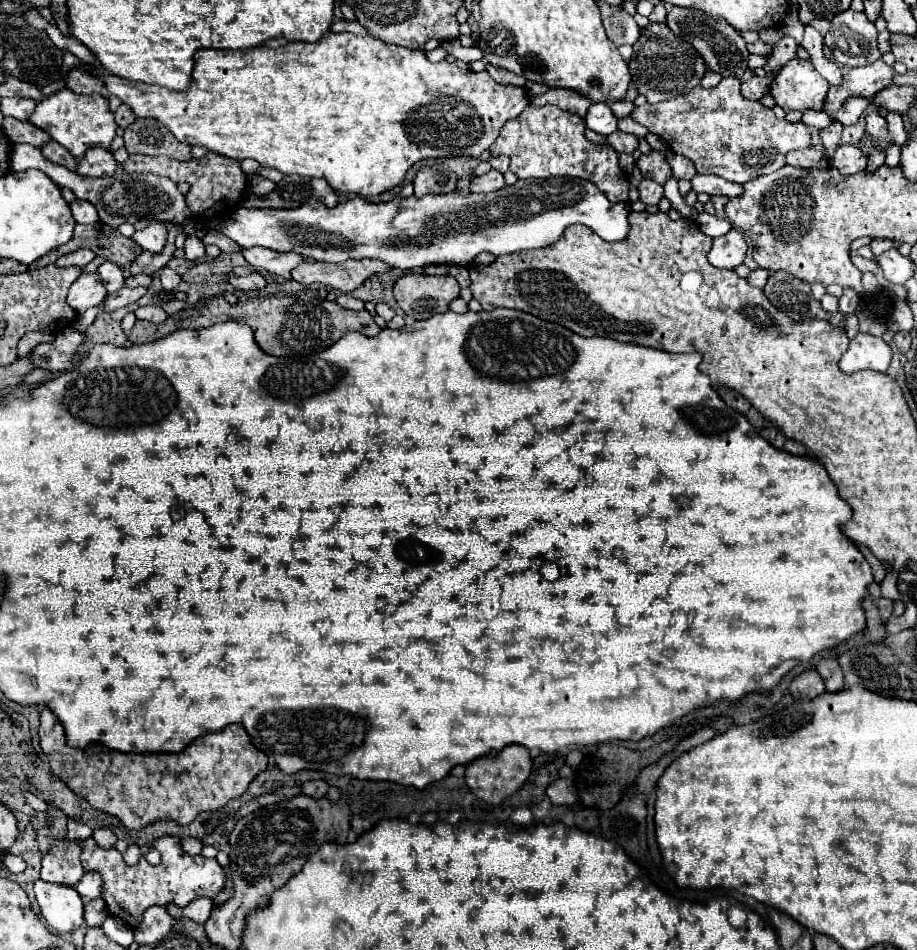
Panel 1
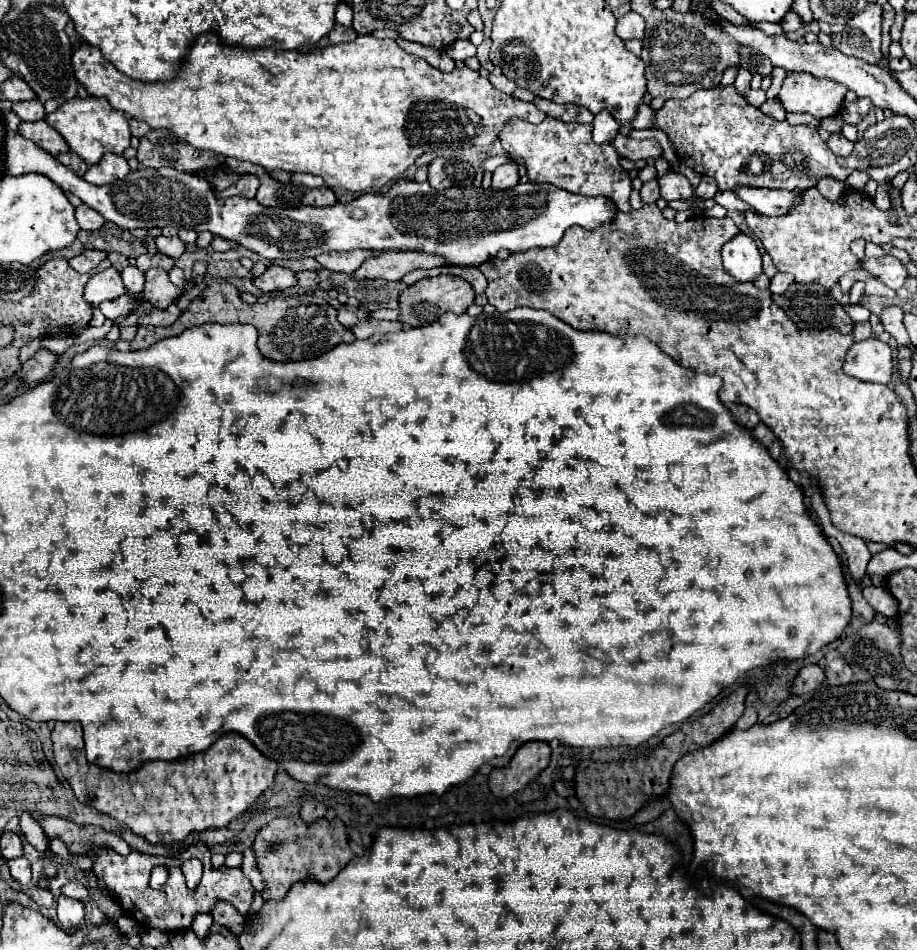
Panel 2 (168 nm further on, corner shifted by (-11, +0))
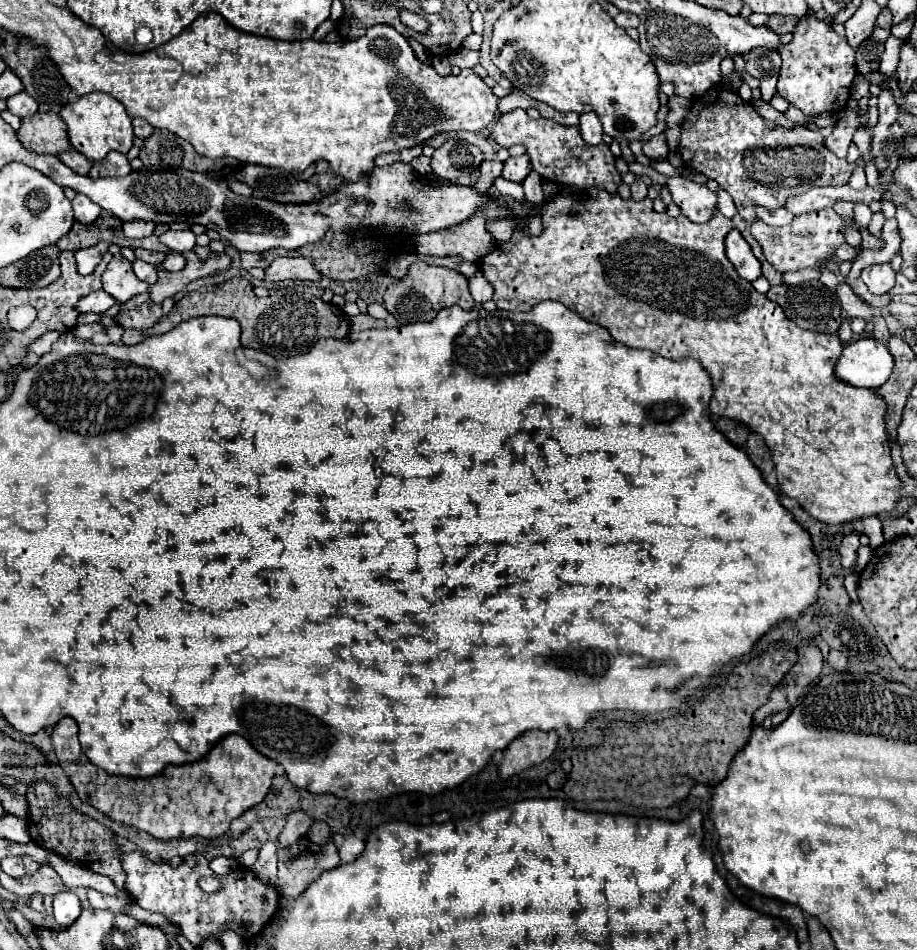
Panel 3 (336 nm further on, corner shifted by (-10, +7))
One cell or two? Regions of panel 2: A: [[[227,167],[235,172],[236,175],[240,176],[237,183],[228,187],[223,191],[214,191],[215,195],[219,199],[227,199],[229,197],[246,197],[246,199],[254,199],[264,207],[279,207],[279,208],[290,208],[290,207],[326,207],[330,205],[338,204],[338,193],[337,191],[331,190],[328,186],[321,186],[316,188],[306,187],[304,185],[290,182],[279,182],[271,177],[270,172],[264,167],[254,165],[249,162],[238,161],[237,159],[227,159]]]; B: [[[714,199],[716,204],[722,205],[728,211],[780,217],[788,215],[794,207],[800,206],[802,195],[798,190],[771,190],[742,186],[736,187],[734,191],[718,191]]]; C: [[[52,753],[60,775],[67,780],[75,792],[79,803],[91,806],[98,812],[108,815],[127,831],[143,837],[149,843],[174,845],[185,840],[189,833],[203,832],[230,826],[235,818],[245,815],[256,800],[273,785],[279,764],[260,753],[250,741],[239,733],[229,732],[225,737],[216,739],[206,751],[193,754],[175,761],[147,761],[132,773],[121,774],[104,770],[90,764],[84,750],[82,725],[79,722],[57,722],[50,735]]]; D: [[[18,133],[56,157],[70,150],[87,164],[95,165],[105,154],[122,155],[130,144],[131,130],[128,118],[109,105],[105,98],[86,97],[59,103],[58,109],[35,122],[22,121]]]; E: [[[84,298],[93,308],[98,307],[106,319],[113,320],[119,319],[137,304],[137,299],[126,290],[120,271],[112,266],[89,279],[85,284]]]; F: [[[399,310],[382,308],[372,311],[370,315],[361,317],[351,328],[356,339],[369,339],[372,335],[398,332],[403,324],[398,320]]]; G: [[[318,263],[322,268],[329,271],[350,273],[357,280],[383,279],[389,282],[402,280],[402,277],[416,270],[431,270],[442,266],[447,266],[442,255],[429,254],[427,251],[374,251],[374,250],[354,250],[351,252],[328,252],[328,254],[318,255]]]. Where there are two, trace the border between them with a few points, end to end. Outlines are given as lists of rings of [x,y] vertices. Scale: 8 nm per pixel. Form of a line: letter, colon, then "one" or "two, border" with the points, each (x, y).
A: two, border (240, 176), (247, 172), (253, 174), (258, 179), (259, 184), (255, 197)
B: two, border (734, 191), (746, 202), (758, 213)
C: one
D: two, border (46, 118), (45, 120), (64, 138), (69, 149)
E: two, border (128, 293), (102, 301), (98, 306)
F: two, border (369, 315), (378, 319), (397, 320)
G: two, border (378, 253), (367, 258), (352, 274)

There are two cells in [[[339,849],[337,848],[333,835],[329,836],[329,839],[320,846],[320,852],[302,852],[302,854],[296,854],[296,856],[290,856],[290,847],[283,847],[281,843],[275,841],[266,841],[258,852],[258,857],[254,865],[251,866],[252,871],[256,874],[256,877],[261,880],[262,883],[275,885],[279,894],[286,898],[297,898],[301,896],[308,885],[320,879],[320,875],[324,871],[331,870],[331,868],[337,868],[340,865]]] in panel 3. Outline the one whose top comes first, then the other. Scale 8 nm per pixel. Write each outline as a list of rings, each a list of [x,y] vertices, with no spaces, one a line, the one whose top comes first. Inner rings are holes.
[[[333,835],[320,846],[320,852],[302,852],[290,856],[290,847],[283,847],[277,842],[277,881],[275,888],[286,898],[301,896],[308,885],[320,879],[324,871],[337,868],[340,865],[339,849]]]
[[[266,841],[259,848],[257,860],[251,869],[262,883],[275,885],[277,881],[278,858],[276,852],[277,842],[275,841]]]

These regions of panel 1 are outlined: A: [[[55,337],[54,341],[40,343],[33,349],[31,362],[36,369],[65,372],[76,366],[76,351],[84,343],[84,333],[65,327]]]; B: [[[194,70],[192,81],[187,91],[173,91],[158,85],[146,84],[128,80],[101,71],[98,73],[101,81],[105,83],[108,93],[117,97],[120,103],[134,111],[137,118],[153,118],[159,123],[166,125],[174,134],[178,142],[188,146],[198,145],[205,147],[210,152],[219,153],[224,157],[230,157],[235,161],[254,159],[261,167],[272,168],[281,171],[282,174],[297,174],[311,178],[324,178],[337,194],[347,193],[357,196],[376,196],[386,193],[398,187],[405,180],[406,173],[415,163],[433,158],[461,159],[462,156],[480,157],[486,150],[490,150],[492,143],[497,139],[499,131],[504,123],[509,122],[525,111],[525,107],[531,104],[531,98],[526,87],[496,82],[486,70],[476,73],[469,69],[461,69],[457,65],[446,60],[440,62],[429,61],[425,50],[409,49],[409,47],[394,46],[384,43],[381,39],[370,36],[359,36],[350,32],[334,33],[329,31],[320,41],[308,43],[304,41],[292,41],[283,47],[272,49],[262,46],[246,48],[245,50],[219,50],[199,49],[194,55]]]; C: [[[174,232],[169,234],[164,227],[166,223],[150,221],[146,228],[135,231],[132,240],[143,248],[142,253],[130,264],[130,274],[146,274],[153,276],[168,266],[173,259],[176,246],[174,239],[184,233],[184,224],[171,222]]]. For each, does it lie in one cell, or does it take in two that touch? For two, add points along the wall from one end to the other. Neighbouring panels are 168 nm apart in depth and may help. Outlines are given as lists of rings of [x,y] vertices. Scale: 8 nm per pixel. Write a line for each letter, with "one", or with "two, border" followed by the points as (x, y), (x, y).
A: one
B: one
C: two, border (168, 233), (162, 248), (158, 252), (143, 250)

